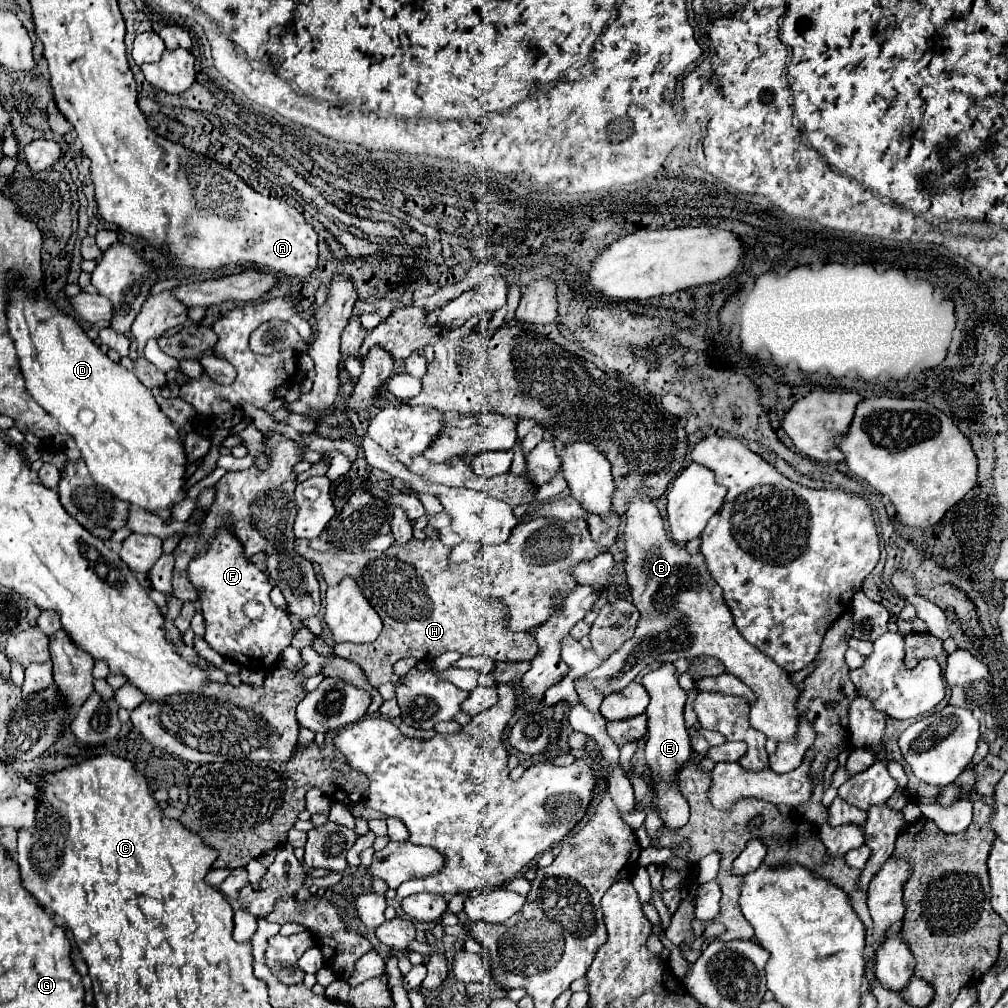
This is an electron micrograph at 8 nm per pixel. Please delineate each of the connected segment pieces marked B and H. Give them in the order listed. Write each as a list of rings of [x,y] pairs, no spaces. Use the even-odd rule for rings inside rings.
[[[640,486],[628,500],[626,504],[626,526],[624,526],[624,540],[626,540],[626,562],[624,562],[624,572],[626,572],[626,582],[630,586],[630,596],[634,606],[640,610],[640,620],[634,636],[622,644],[620,650],[616,650],[608,660],[602,662],[602,666],[594,668],[588,672],[588,682],[596,686],[604,696],[622,690],[626,684],[630,684],[638,672],[642,672],[646,666],[652,662],[676,662],[678,658],[698,658],[698,656],[712,656],[718,658],[724,666],[726,672],[738,676],[746,686],[754,690],[758,700],[750,708],[750,724],[752,728],[760,730],[766,738],[772,738],[776,744],[778,742],[790,742],[798,734],[798,710],[794,702],[798,700],[800,688],[790,682],[790,676],[786,670],[782,670],[776,662],[770,662],[762,652],[758,652],[756,646],[750,646],[746,642],[732,620],[732,614],[722,598],[722,588],[710,578],[706,570],[706,562],[702,558],[702,552],[690,554],[684,544],[678,544],[670,538],[668,528],[664,526],[664,520],[658,512],[658,506],[652,498],[646,496],[648,488]]]
[[[412,538],[406,544],[392,542],[384,552],[358,550],[324,554],[308,550],[306,540],[298,540],[296,548],[306,560],[320,564],[328,586],[336,586],[346,576],[354,578],[366,600],[380,614],[384,630],[374,642],[360,645],[345,642],[334,647],[338,656],[356,662],[364,670],[366,680],[374,688],[390,682],[394,664],[408,656],[428,660],[448,650],[456,650],[462,656],[488,654],[492,660],[520,662],[532,660],[538,652],[536,638],[530,632],[506,630],[506,612],[500,602],[484,602],[480,596],[464,589],[460,569],[466,564],[450,566],[450,548],[438,538]]]

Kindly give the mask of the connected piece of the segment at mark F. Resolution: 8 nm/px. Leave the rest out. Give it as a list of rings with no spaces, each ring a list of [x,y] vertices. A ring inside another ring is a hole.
[[[220,526],[210,538],[206,552],[198,552],[188,564],[188,578],[198,590],[200,608],[206,624],[206,642],[226,658],[238,660],[242,666],[250,666],[254,662],[262,664],[262,668],[270,668],[278,662],[282,650],[290,646],[294,636],[292,622],[288,612],[276,608],[270,602],[272,584],[268,576],[260,572],[248,558],[242,554],[242,544],[234,538],[232,530]],[[246,602],[260,602],[264,606],[264,614],[260,618],[250,620],[244,614]]]

